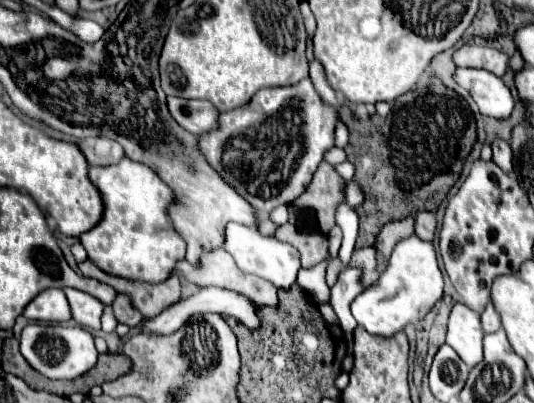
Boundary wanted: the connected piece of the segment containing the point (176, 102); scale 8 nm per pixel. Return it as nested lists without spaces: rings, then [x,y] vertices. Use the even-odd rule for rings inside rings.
[[[168,97],[168,109],[172,117],[194,135],[202,135],[202,133],[210,133],[210,129],[218,129],[220,111],[214,109],[210,101]]]

